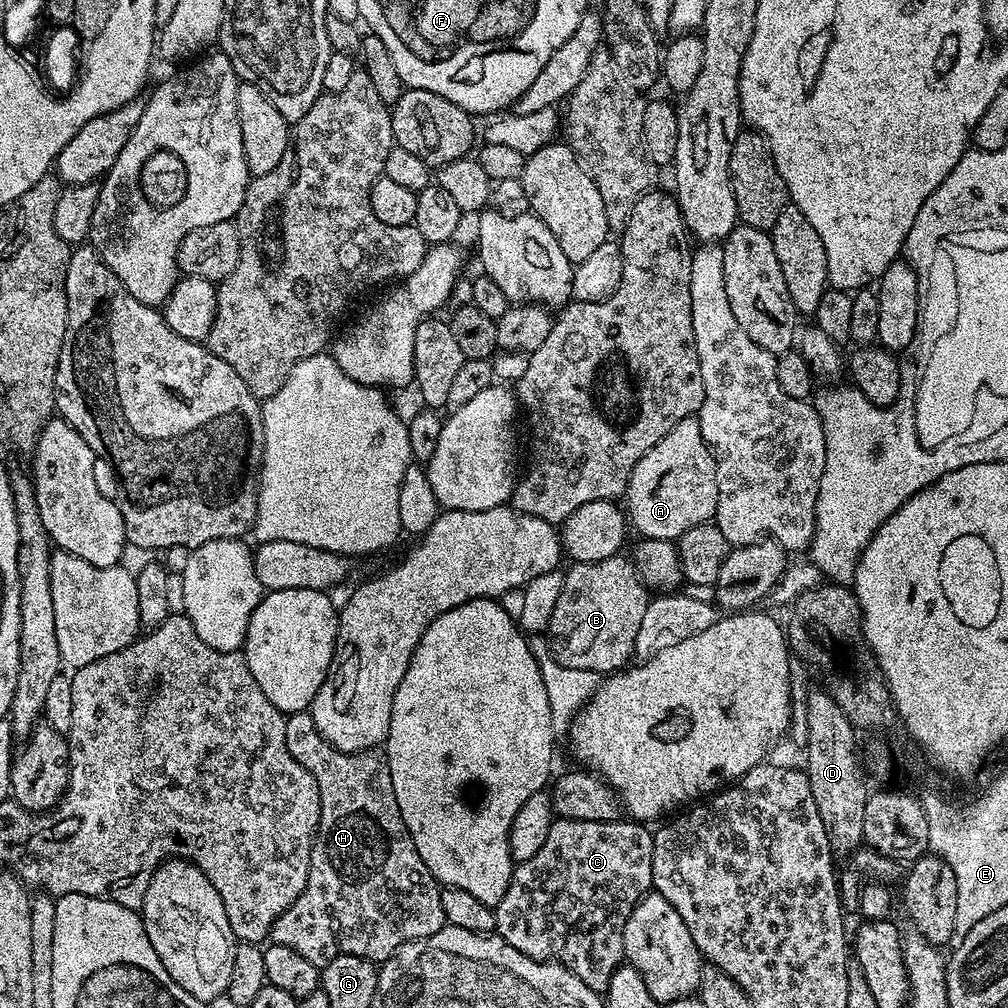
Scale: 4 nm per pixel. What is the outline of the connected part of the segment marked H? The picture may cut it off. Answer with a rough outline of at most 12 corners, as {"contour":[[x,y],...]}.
{"contour":[[311,711],[286,748],[318,786],[303,894],[273,944],[383,962],[446,927],[383,751]]}

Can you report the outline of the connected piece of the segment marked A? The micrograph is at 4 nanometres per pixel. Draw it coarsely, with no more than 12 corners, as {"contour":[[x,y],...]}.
{"contour":[[696,416],[628,474],[626,516],[650,540],[715,517],[716,463]]}

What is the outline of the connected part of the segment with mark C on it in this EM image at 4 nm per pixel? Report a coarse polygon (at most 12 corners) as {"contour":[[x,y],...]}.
{"contour":[[553,819],[495,935],[607,993],[653,891],[643,823]]}

